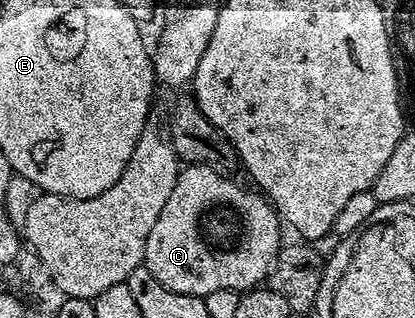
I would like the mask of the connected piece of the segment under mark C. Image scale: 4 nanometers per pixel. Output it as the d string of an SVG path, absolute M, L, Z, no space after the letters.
M191 164L188 168L186 165L180 171L169 202L165 202L161 214L157 214L157 222L153 222L153 230L149 230L143 255L143 264L149 274L153 274L165 290L201 297L213 294L213 290L233 290L242 294L260 287L270 277L281 247L281 217L262 192L248 188L242 188L237 181L222 176L207 164Z

